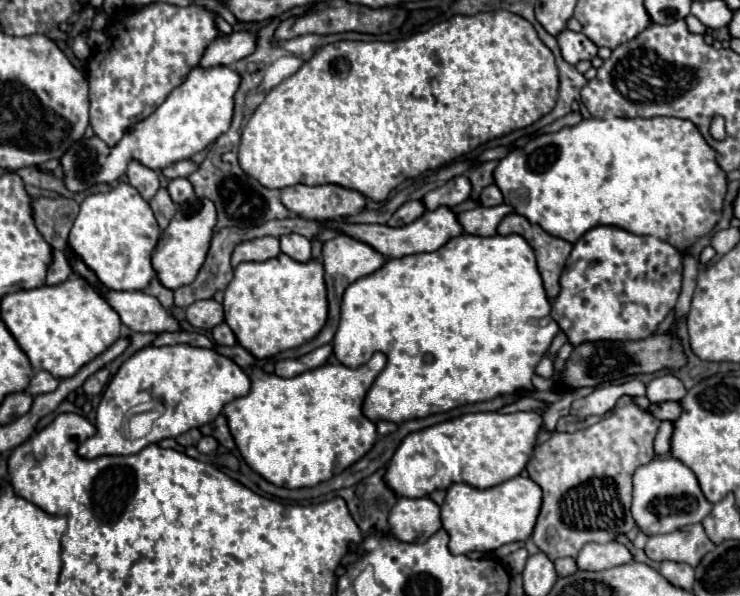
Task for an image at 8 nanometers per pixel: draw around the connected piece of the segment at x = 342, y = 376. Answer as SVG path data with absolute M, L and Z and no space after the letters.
M374 353L368 363L356 369L324 365L292 379L266 375L252 367L250 393L224 407L244 461L266 481L286 489L314 487L342 473L364 457L378 439L376 425L362 413L362 401L384 367L384 353Z

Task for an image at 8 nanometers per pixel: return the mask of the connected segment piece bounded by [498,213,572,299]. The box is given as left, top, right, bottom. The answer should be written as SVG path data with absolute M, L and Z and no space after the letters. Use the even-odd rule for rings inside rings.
M518 213L506 215L498 225L500 235L522 235L536 253L538 271L544 281L548 299L554 299L560 293L560 273L566 265L566 259L572 251L572 243L548 235L540 225L532 225L526 217Z

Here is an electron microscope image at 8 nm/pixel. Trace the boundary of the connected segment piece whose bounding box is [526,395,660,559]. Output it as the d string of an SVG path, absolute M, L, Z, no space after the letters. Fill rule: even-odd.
M622 395L612 407L610 417L600 419L598 423L576 433L556 431L546 443L536 447L534 457L530 459L526 469L530 473L530 479L536 481L544 491L544 503L532 533L532 539L540 547L540 551L544 551L550 559L576 557L586 543L614 541L618 535L626 535L636 525L630 513L632 475L640 465L646 465L656 457L652 443L658 427L660 421L650 411L640 409L630 395Z

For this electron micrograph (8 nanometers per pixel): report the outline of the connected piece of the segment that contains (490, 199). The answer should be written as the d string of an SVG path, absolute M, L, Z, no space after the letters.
M488 185L488 187L484 187L482 193L480 193L480 203L482 203L484 207L500 205L500 203L502 203L502 193L500 193L500 189L498 189L496 185Z

